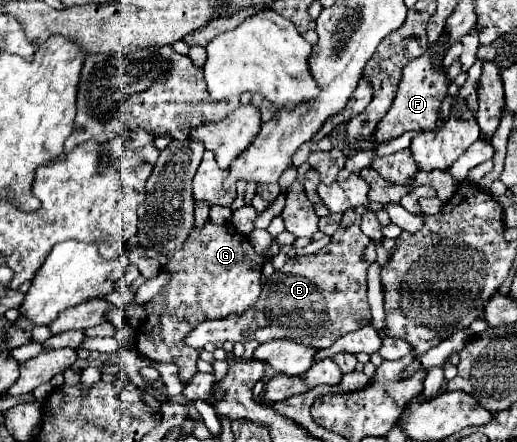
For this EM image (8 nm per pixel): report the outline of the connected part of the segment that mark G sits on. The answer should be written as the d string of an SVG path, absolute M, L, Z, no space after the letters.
M206 223L202 231L192 231L180 251L166 257L170 283L146 303L146 321L136 331L136 349L152 359L176 363L180 381L186 385L196 373L194 349L184 343L198 323L206 319L224 319L228 315L246 313L260 297L264 257L254 251L250 241L236 233L230 225Z

